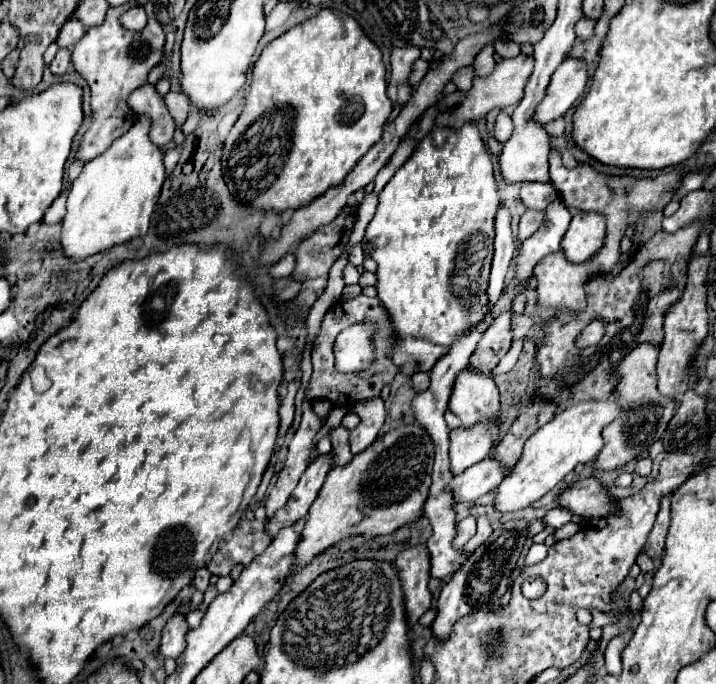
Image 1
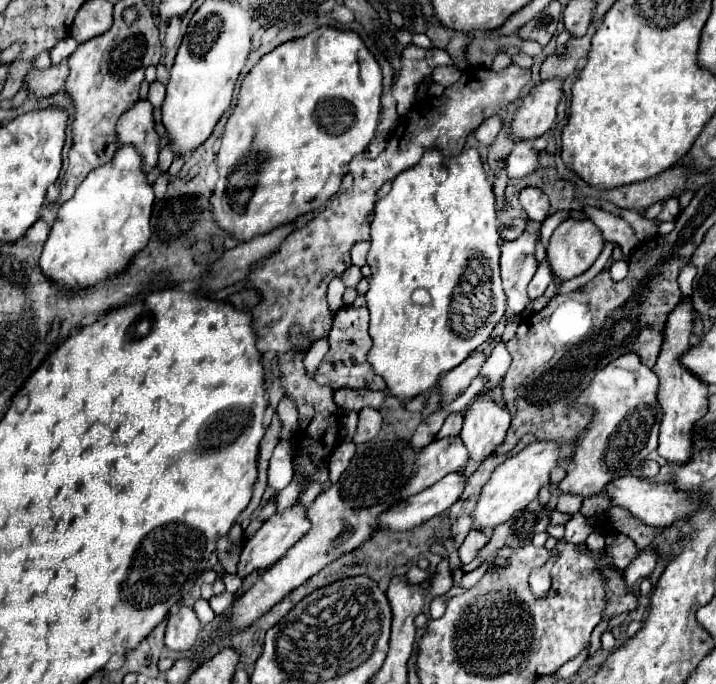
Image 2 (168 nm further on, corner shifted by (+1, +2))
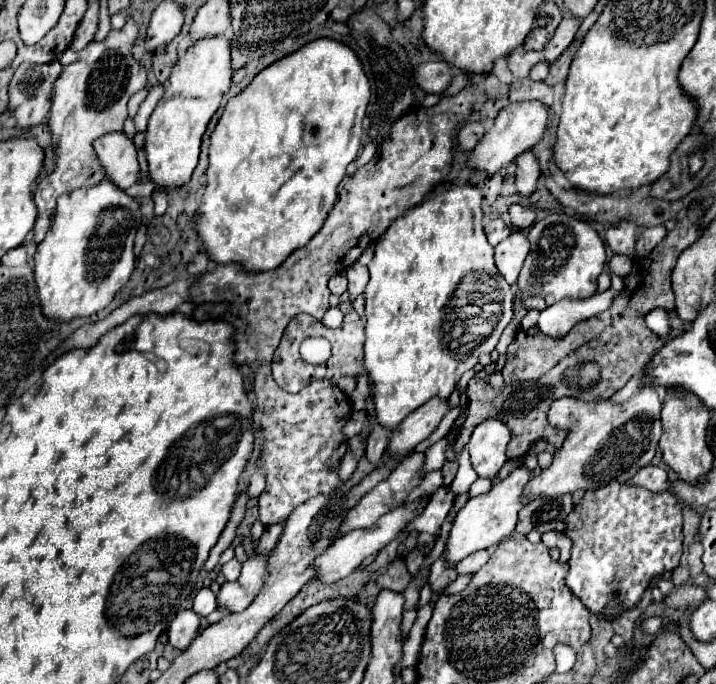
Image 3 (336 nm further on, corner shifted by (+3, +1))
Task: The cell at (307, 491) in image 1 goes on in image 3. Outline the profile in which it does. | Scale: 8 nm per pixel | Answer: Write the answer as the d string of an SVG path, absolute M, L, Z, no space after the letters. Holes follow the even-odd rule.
M249 557L243 563L241 577L233 583L225 581L217 593L217 609L225 609L229 613L237 613L247 609L253 597L259 593L265 579L265 561L267 557Z

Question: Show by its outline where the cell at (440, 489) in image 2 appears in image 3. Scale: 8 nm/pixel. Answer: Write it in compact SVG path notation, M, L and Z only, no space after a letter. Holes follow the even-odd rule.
M417 501L411 503L409 507L405 505L399 505L397 509L389 511L385 517L381 517L373 527L367 527L367 529L355 529L353 533L347 533L343 537L339 537L333 545L329 545L329 549L325 549L321 553L321 557L315 557L313 559L313 569L315 569L315 579L325 583L325 585L331 585L343 577L347 577L351 571L355 571L361 561L373 553L377 553L379 549L383 549L385 545L389 545L415 517L415 507L417 507Z

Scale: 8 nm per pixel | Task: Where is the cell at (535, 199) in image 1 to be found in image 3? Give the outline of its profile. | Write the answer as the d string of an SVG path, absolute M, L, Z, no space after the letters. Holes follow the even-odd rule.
M511 205L509 207L509 215L511 215L511 227L513 229L529 229L535 221L537 221L537 213L533 207L525 207L525 205Z

